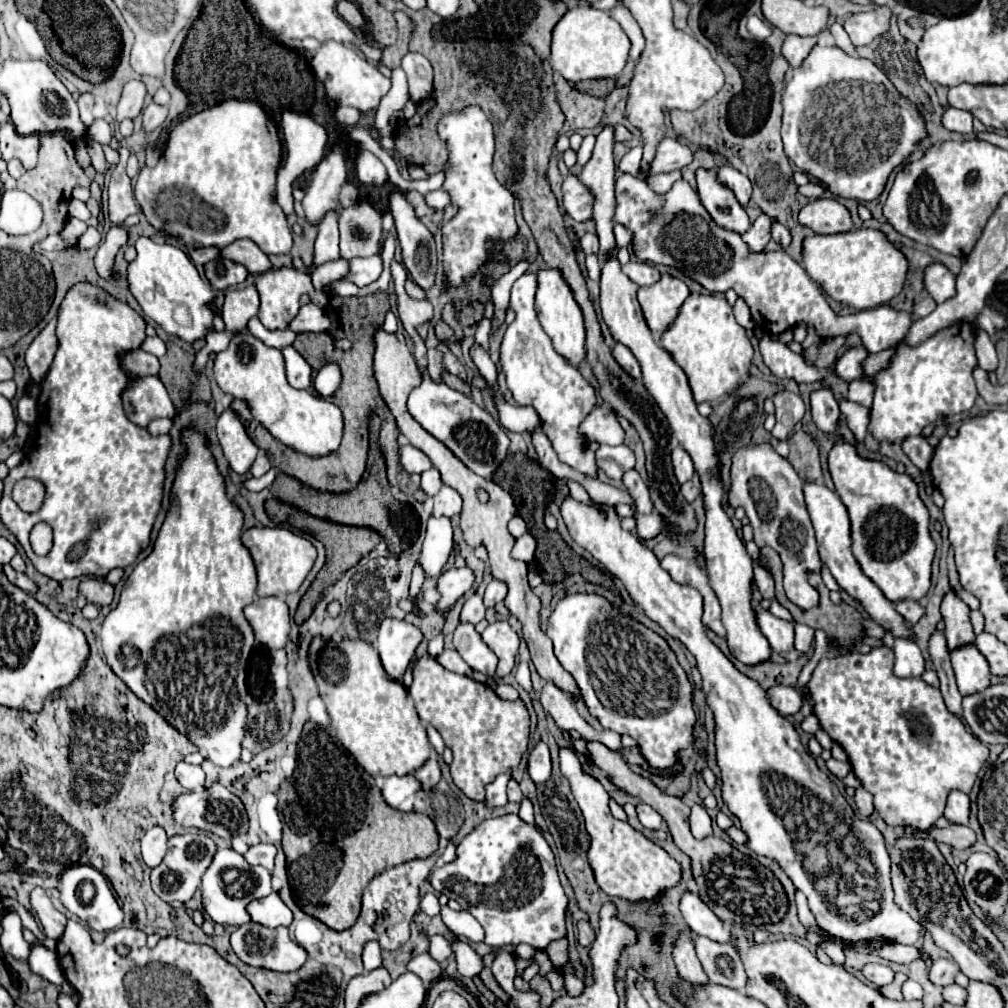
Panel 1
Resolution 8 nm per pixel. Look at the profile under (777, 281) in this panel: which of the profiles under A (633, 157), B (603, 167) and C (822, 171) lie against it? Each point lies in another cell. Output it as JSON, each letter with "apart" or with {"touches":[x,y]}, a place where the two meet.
{"A":{"touches":[634,176]},"B":{"touches":[614,202]},"C":"apart"}

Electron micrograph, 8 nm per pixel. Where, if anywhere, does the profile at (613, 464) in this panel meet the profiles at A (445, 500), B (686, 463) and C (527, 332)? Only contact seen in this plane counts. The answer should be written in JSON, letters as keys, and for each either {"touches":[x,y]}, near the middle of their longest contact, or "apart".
{"A":"apart","B":"apart","C":{"touches":[594,456]}}

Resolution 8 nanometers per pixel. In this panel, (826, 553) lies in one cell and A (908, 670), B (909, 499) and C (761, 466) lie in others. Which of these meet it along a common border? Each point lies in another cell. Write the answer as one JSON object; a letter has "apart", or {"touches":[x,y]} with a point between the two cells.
{"A":{"touches":[904,636]},"B":{"touches":[853,553]},"C":{"touches":[811,522]}}

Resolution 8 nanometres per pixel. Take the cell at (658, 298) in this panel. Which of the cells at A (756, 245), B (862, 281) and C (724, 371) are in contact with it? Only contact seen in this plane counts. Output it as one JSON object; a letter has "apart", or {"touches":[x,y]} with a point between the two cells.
{"A":"apart","B":"apart","C":{"touches":[675,315]}}

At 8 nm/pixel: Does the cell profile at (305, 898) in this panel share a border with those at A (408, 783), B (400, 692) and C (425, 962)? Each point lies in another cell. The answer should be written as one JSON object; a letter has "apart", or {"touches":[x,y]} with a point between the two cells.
{"A":{"touches":[383,797]},"B":{"touches":[351,755]},"C":"apart"}

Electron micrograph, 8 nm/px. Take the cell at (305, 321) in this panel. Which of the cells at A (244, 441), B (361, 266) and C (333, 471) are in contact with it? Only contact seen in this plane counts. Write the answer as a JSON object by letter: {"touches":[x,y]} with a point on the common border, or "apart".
{"A":"apart","B":"apart","C":{"touches":[314,332]}}

